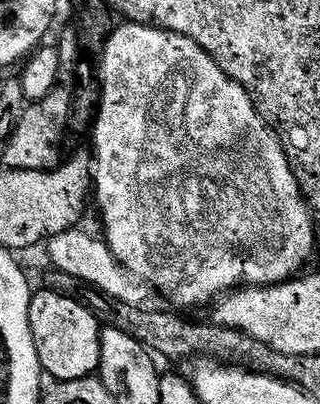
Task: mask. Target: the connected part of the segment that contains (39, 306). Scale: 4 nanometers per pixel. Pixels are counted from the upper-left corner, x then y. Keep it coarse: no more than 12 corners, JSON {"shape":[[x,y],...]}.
{"shape":[[35,291],[28,322],[55,381],[98,371],[100,320],[65,291]]}

